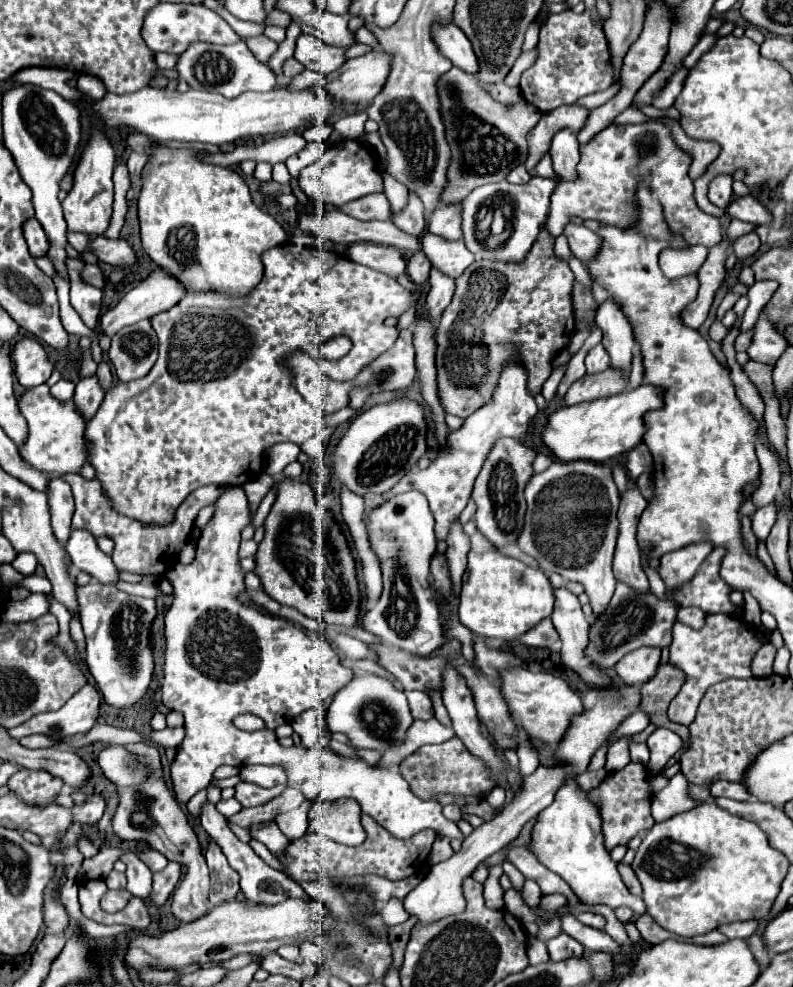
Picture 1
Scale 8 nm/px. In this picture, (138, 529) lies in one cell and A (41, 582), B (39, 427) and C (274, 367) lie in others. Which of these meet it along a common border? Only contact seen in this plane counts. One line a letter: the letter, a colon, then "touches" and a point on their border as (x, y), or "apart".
A: apart
B: touches (71, 472)
C: touches (151, 523)

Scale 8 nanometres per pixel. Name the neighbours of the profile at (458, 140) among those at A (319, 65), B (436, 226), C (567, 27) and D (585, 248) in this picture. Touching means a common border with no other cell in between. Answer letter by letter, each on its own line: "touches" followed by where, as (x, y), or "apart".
A: apart
B: touches (449, 204)
C: touches (532, 105)
D: apart

